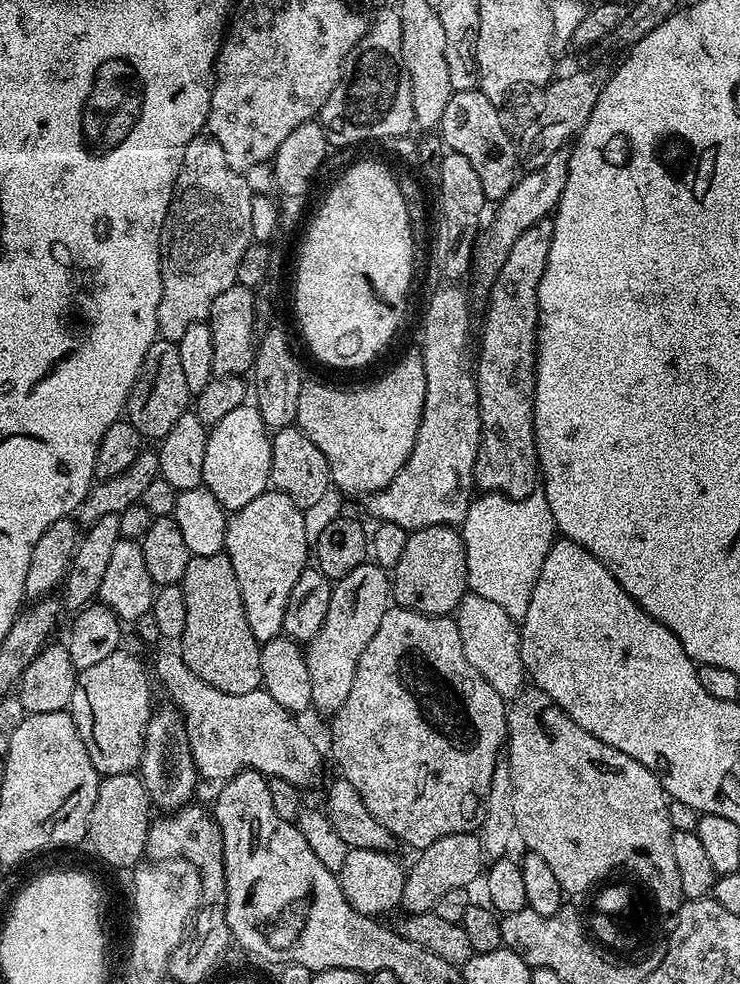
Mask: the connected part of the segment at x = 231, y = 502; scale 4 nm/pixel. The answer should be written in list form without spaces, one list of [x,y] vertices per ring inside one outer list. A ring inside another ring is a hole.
[[[245,402],[238,410],[230,410],[222,422],[211,425],[206,442],[206,458],[202,462],[203,487],[218,498],[229,513],[254,502],[258,494],[270,488],[270,429],[262,422],[262,414],[255,403]]]

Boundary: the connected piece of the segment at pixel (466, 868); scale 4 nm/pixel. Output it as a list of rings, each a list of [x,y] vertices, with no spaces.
[[[476,832],[462,834],[446,834],[446,838],[438,838],[430,846],[419,849],[412,869],[407,869],[402,886],[400,908],[405,913],[430,912],[432,907],[446,894],[446,890],[468,888],[481,879],[486,868],[486,857],[482,850],[482,842]]]

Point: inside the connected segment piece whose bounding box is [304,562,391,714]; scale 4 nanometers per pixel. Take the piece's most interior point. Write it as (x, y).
(359, 600)

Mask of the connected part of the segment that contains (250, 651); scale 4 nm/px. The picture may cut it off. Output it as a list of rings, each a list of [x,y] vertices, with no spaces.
[[[224,552],[194,556],[186,566],[186,574],[182,581],[186,594],[186,630],[178,641],[178,651],[184,665],[202,682],[214,686],[214,690],[222,690],[226,694],[250,694],[261,691],[262,666],[260,665],[261,641],[250,634],[250,622],[246,622],[246,610],[242,606],[242,590],[238,586],[238,574],[234,574],[234,566]]]

